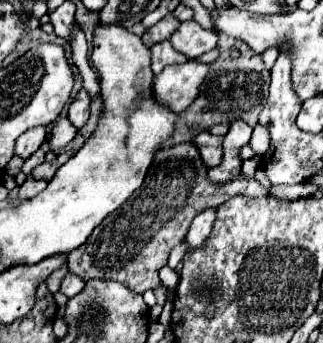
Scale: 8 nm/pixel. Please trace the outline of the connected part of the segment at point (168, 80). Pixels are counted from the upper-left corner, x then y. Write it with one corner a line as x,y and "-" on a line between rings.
200,60
166,66
158,76
154,76
152,90
160,102
172,106
176,112
182,112
196,100
200,86
208,76
208,68
210,64

